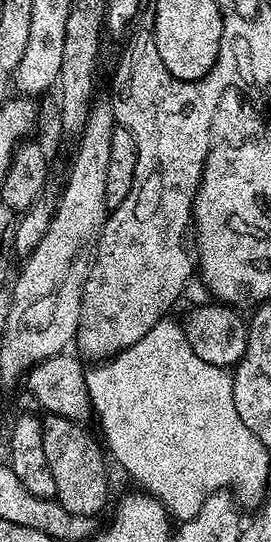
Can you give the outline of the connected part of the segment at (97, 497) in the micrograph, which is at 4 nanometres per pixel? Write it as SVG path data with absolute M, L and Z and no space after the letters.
M48 414L43 423L42 448L46 448L46 464L50 464L54 476L55 501L74 516L99 515L99 510L108 502L108 470L104 467L106 454L101 443L92 439L87 425L69 418Z

